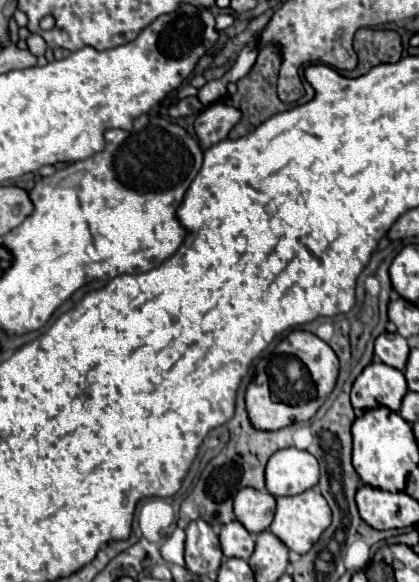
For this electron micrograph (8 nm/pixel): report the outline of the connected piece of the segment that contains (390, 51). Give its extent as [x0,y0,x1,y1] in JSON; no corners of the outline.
[353,28,403,78]

